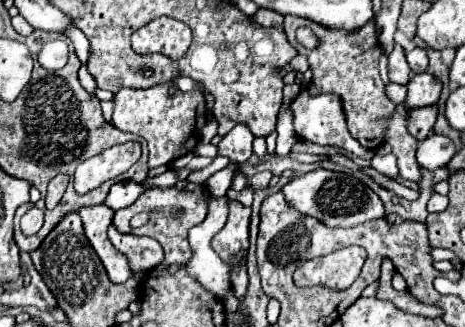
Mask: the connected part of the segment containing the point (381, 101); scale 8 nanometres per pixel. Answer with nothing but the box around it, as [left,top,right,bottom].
[284,16,396,150]

